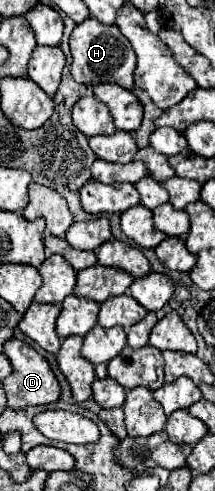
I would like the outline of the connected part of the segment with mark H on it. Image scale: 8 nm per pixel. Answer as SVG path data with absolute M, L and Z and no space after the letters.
M87 18L75 26L69 46L71 46L71 54L73 54L71 72L77 82L81 82L81 84L115 82L127 90L133 88L133 70L135 70L137 58L135 58L135 52L133 52L129 40L119 32L119 28L115 24L105 26L95 18Z

